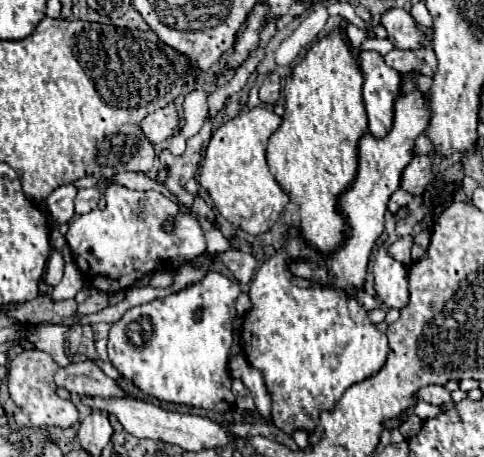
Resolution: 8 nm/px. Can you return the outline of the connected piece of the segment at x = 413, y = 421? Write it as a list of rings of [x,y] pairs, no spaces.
[[[412,414],[400,425],[399,430],[406,439],[410,439],[420,431],[422,423],[418,416]]]

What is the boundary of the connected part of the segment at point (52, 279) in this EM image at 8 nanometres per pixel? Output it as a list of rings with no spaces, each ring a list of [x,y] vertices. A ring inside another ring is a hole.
[[[52,252],[50,260],[48,260],[48,268],[46,268],[46,276],[44,280],[50,284],[50,286],[56,286],[60,280],[62,280],[62,272],[64,272],[64,258],[60,252]]]

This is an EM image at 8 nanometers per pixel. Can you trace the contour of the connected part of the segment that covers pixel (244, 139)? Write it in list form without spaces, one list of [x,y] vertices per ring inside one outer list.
[[[258,106],[220,124],[220,128],[212,134],[204,168],[198,178],[200,186],[208,190],[214,208],[230,224],[254,236],[268,232],[288,204],[288,194],[278,186],[266,164],[266,142],[280,122],[282,118],[274,110]]]

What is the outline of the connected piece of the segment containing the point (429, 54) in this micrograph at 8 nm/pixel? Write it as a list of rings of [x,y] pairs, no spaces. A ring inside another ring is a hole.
[[[394,48],[384,56],[386,64],[400,74],[410,74],[410,72],[420,72],[426,76],[436,74],[436,56],[432,48],[420,48],[420,50],[398,50]]]

